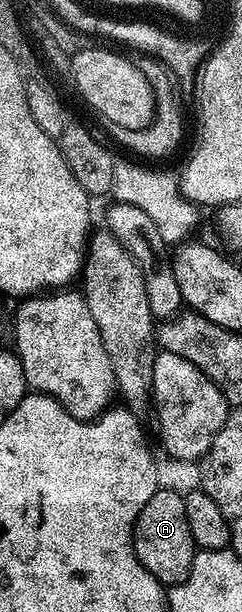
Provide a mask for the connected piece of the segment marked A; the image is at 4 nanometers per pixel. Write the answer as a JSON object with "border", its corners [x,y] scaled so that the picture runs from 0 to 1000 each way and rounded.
{"border":[[[657,796],[595,822],[554,856],[554,904],[595,920],[595,926],[674,959],[715,959],[760,953],[793,933],[810,892],[793,868],[777,868],[777,835],[769,814],[719,799]]]}

